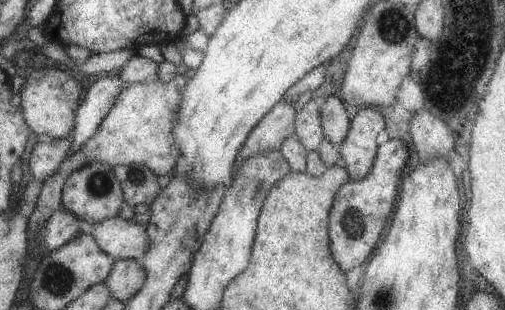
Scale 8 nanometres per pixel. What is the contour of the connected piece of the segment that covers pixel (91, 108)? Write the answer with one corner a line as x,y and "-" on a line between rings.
106,75
90,85
90,89
84,93
84,99
74,113
72,131
64,137
66,141
70,141
66,159
72,157
96,133
98,125
114,105
122,87
124,83
118,75

